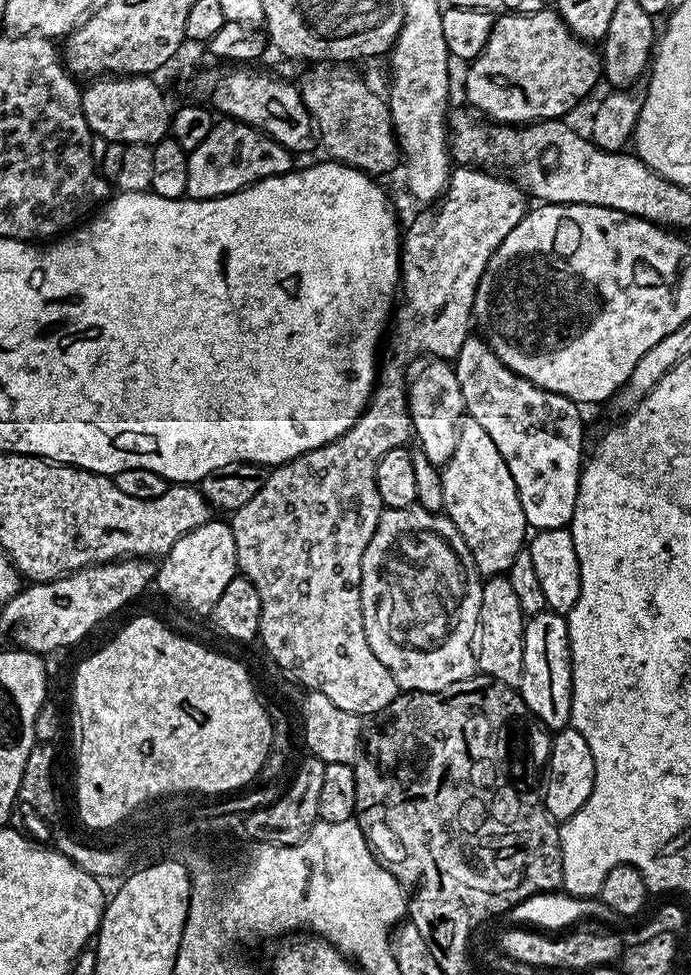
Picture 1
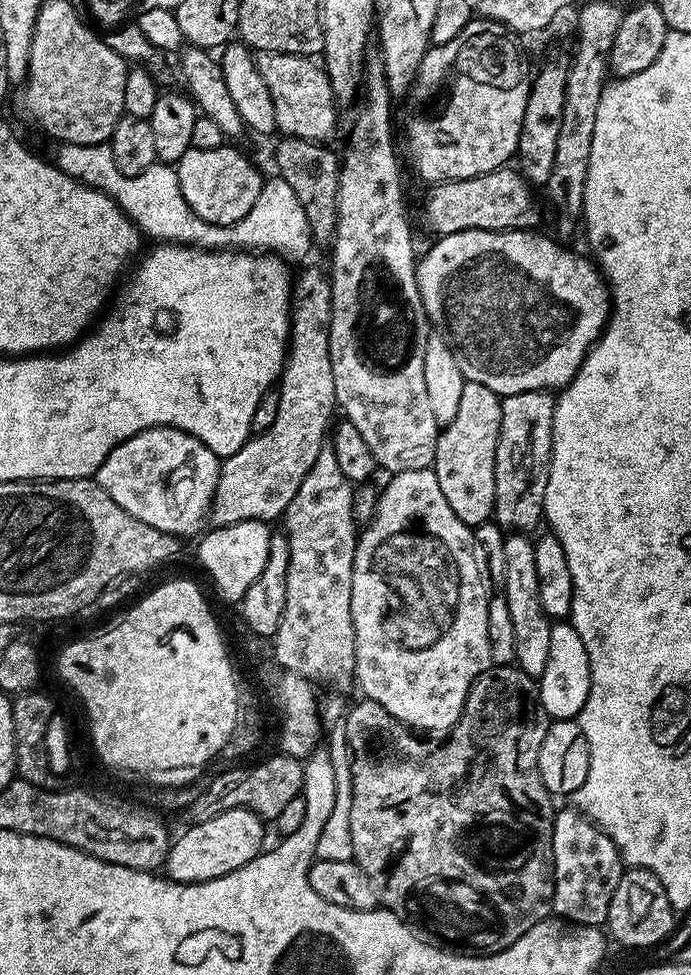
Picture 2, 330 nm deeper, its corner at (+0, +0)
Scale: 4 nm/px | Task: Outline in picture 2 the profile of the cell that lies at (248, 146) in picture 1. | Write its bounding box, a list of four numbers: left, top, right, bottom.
[175,146,265,224]

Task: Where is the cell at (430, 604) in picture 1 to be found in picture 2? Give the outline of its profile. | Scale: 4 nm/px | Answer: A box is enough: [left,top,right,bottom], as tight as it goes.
[350,468,493,734]

